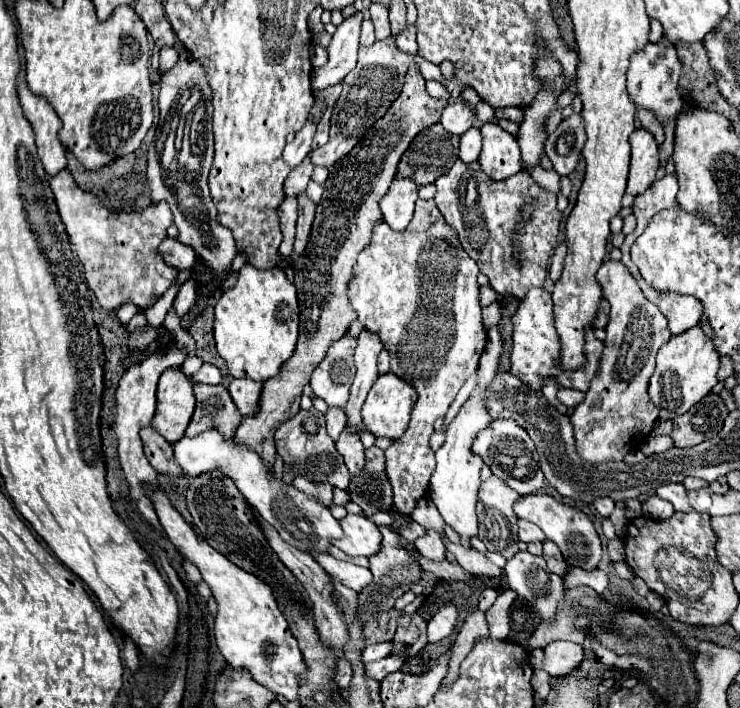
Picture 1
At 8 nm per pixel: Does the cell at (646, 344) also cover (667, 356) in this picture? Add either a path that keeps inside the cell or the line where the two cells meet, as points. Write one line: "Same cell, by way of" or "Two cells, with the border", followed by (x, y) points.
Two cells, with the border (659, 419), (658, 407), (651, 401), (649, 395), (649, 381), (655, 370), (658, 350), (673, 335)

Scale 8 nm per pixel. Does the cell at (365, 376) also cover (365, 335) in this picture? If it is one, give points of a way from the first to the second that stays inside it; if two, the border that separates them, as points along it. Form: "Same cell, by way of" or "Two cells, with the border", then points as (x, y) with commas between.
Same cell, by way of (366, 375)

